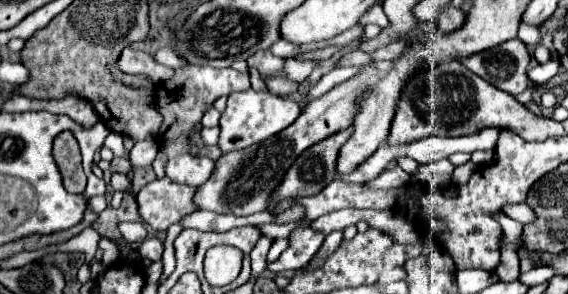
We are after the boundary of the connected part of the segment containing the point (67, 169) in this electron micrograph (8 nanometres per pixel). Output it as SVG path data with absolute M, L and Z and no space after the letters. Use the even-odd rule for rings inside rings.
M62 132L54 140L54 160L58 164L66 190L70 190L72 194L82 194L86 186L86 176L82 172L78 142L70 132Z

